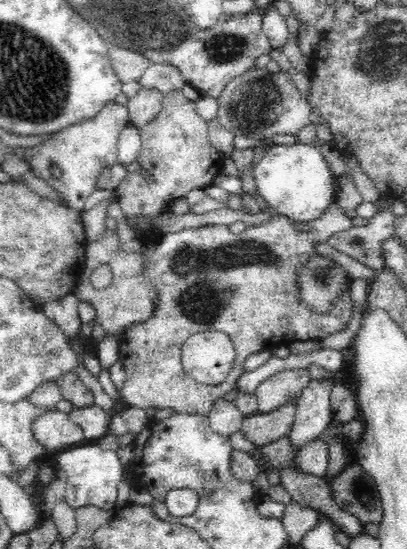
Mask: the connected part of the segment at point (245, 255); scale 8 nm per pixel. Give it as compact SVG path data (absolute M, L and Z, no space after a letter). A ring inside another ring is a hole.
M336 197L328 205L328 209L316 219L306 221L306 231L296 229L298 221L290 221L286 215L278 215L270 219L268 223L262 223L260 227L248 227L240 235L232 235L228 227L224 225L204 225L194 229L184 229L178 233L166 233L160 235L158 245L152 245L146 255L146 277L148 283L156 287L156 309L152 311L146 321L138 321L122 337L120 345L120 361L124 365L124 387L120 389L120 395L124 401L128 401L132 407L142 409L172 409L178 415L206 415L210 417L210 411L218 399L222 399L228 391L234 389L238 379L248 373L244 369L244 361L250 359L250 355L258 351L278 349L278 347L290 347L296 341L322 341L324 337L342 331L348 325L350 317L350 297L340 293L340 297L332 303L330 313L320 313L308 309L304 303L300 303L300 291L296 283L296 271L308 257L314 255L312 243L314 241L328 241L334 233L346 231L352 225L352 219L344 213L344 209L338 205ZM206 331L222 331L234 339L236 347L236 363L230 371L230 377L214 387L206 387L184 371L182 365L182 349L184 343L196 335Z

